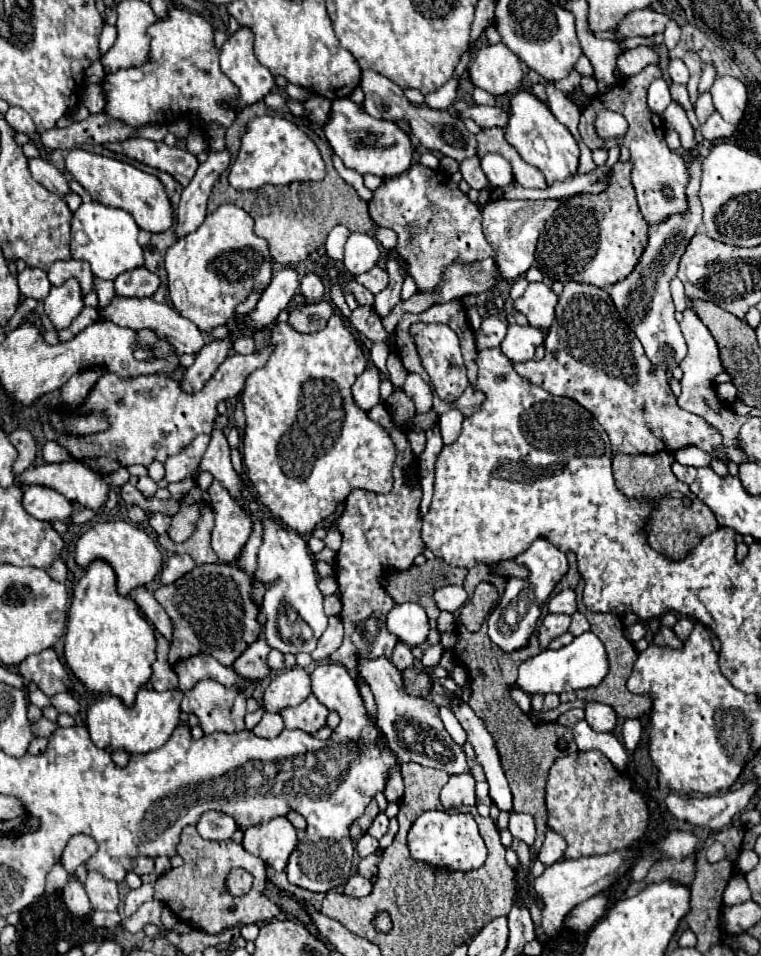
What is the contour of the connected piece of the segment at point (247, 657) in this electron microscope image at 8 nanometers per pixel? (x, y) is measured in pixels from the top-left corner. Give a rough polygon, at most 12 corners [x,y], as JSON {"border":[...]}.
{"border":[[263,636],[235,662],[233,670],[252,681],[271,674],[271,648]]}

